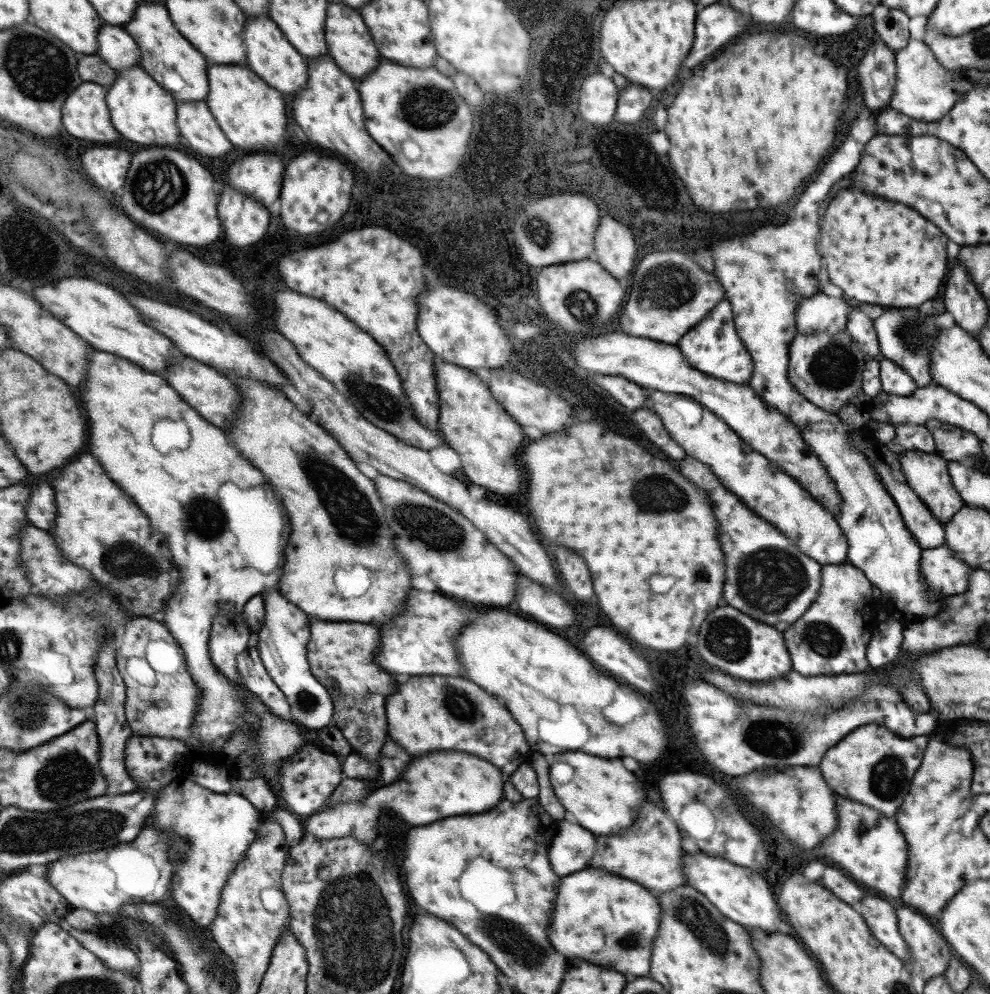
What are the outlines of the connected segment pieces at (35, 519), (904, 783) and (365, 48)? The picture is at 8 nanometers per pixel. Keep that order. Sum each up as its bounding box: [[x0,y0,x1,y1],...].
[[26,483,57,532],[819,723,928,817],[326,3,383,80]]

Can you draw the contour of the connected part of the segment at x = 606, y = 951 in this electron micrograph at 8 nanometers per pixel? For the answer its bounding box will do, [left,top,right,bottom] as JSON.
[549,866,660,976]

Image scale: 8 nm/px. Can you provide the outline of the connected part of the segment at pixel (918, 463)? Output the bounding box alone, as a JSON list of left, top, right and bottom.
[898,451,964,523]

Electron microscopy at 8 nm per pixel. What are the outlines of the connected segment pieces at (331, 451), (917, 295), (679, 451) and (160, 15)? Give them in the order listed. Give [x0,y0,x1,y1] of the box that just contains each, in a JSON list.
[[224,372,411,624],[819,188,947,308],[633,407,686,461],[125,1,210,102]]

